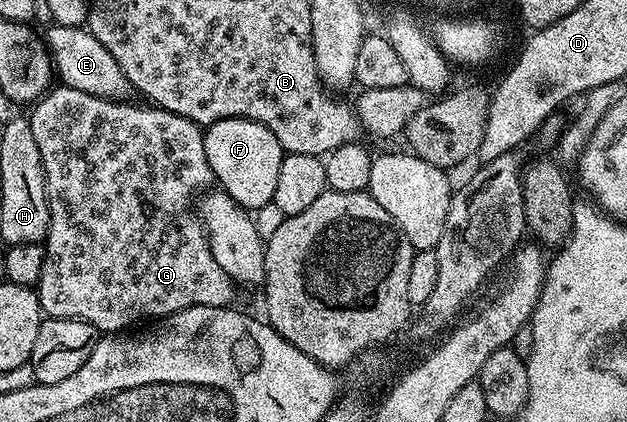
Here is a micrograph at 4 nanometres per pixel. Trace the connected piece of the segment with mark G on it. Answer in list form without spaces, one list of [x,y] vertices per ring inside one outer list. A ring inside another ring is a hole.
[[[55,86],[48,90],[40,100],[35,101],[29,112],[29,119],[33,126],[33,138],[37,138],[37,150],[41,150],[41,162],[49,202],[49,230],[45,241],[47,253],[45,254],[45,266],[41,268],[41,278],[37,285],[39,306],[44,317],[52,320],[69,318],[89,322],[99,334],[119,334],[130,329],[127,327],[137,323],[138,320],[151,322],[156,318],[177,314],[189,306],[225,308],[234,301],[231,299],[237,291],[236,285],[227,277],[225,270],[217,266],[217,258],[213,258],[213,250],[207,241],[206,232],[203,231],[203,222],[193,207],[196,197],[204,190],[210,189],[215,179],[213,170],[209,166],[209,158],[205,158],[204,129],[194,124],[189,118],[181,118],[163,108],[148,106],[143,102],[131,103],[127,100],[106,100],[93,94],[85,94],[85,90]]]

